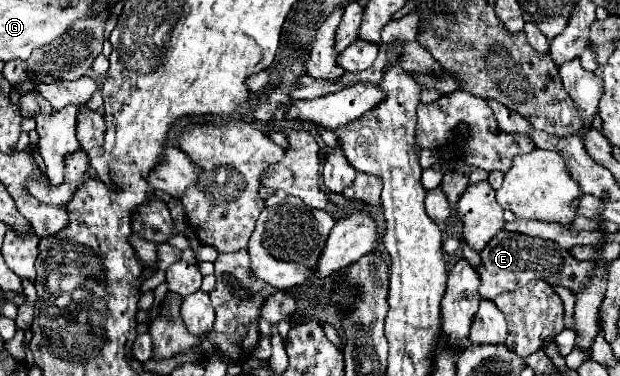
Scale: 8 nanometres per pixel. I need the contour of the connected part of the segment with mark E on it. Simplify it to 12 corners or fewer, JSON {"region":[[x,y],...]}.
{"region":[[497,232],[477,268],[485,300],[545,280],[577,292],[593,262]]}

